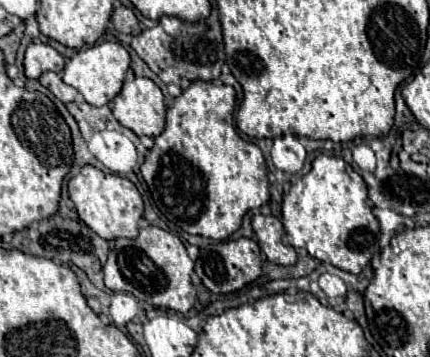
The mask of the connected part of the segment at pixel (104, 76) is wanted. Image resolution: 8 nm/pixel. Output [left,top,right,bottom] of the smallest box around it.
[63,41,129,107]

